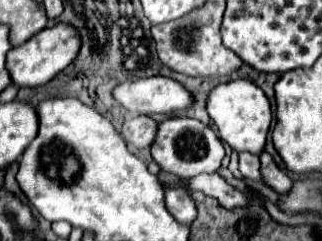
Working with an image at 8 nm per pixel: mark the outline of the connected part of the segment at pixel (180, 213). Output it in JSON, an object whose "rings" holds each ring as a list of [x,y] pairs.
{"rings":[[[166,191],[166,209],[182,225],[192,225],[196,219],[196,207],[186,191]]]}

